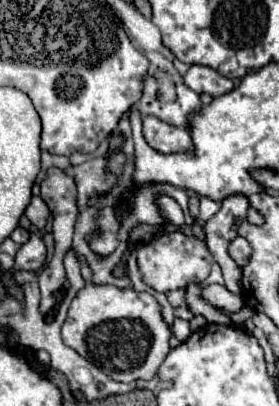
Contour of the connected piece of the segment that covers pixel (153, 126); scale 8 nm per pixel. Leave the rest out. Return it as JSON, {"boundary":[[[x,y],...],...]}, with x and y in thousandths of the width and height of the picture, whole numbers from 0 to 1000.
{"boundary":[[[513,286],[513,335],[527,355],[584,379],[692,369],[685,330],[670,315],[634,315],[599,300],[570,300],[556,286]]]}

